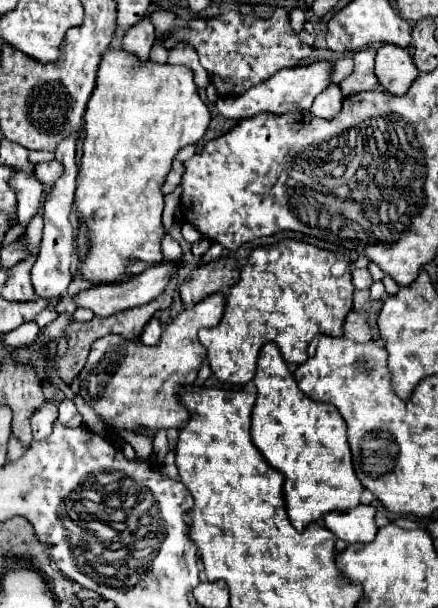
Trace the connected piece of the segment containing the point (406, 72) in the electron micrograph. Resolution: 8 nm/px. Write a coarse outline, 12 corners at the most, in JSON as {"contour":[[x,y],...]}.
{"contour":[[382,45],[376,77],[386,91],[404,95],[418,77],[408,49]]}

